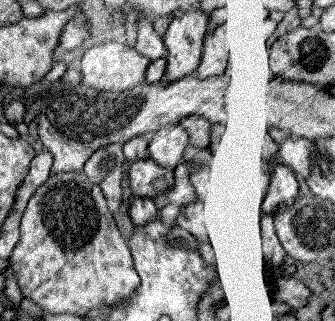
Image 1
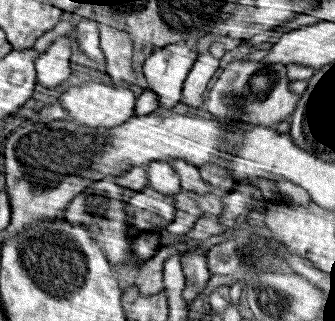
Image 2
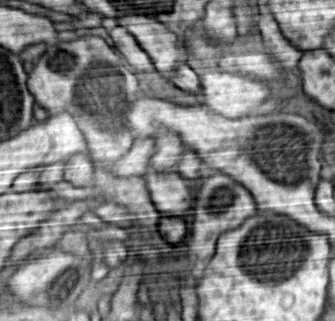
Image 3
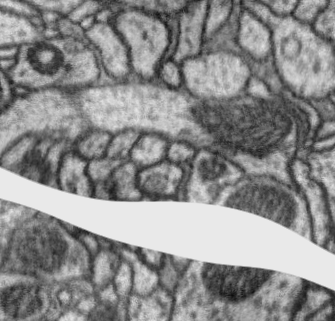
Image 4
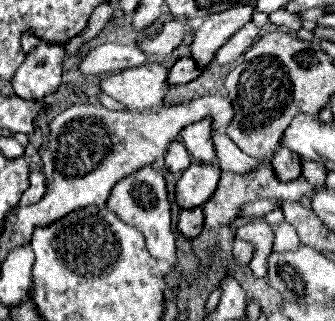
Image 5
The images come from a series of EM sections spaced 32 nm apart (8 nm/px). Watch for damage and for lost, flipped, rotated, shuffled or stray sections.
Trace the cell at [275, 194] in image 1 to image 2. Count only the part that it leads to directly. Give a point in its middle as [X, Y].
[239, 203]

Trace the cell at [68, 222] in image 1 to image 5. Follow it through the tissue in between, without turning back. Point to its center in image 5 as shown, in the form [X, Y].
[93, 279]

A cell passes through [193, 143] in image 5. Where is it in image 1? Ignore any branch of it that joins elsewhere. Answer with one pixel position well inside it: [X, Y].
[167, 144]

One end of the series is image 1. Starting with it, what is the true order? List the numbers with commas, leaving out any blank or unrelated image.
1, 4, 2, 3, 5

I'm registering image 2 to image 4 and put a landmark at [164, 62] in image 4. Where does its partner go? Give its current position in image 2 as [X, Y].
[150, 96]

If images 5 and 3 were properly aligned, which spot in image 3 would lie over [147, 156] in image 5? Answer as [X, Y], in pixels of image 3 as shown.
[215, 162]

